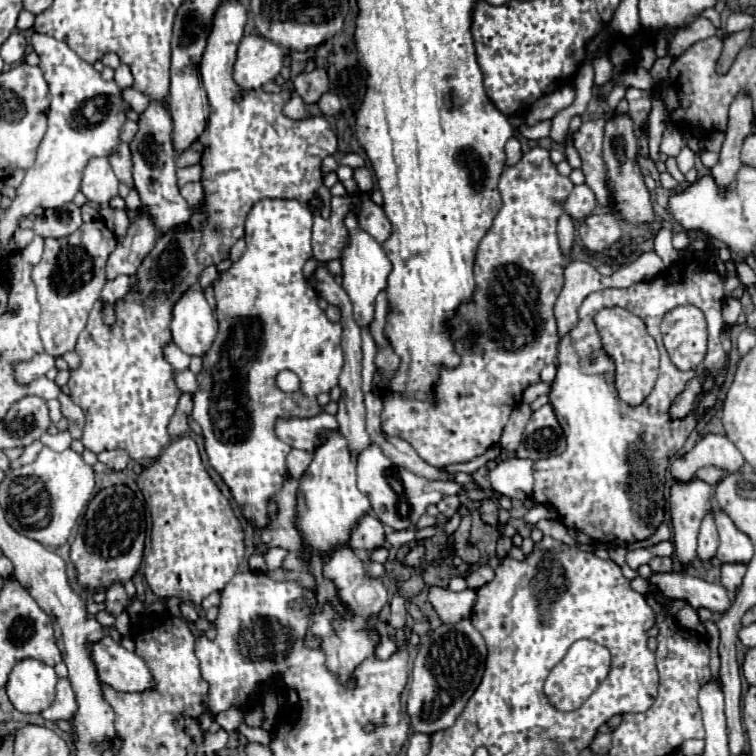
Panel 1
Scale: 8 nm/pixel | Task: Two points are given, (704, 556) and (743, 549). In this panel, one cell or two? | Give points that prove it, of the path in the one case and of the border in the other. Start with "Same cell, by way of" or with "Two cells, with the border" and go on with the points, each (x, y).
Two cells, with the border (712, 513), (718, 530), (719, 537), (719, 547), (716, 553), (716, 557)

